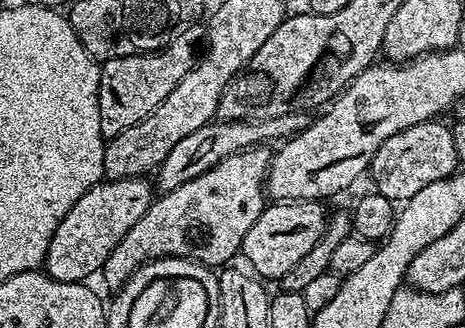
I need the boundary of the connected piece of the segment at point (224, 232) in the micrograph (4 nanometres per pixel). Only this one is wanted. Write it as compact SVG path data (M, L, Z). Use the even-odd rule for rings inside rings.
M259 145L235 152L227 160L219 160L203 176L154 197L147 212L119 240L103 264L101 277L109 291L120 290L139 266L155 258L189 258L206 268L232 263L229 261L238 257L243 236L251 232L251 224L259 220L267 205L263 187L271 154L265 150L264 145Z

